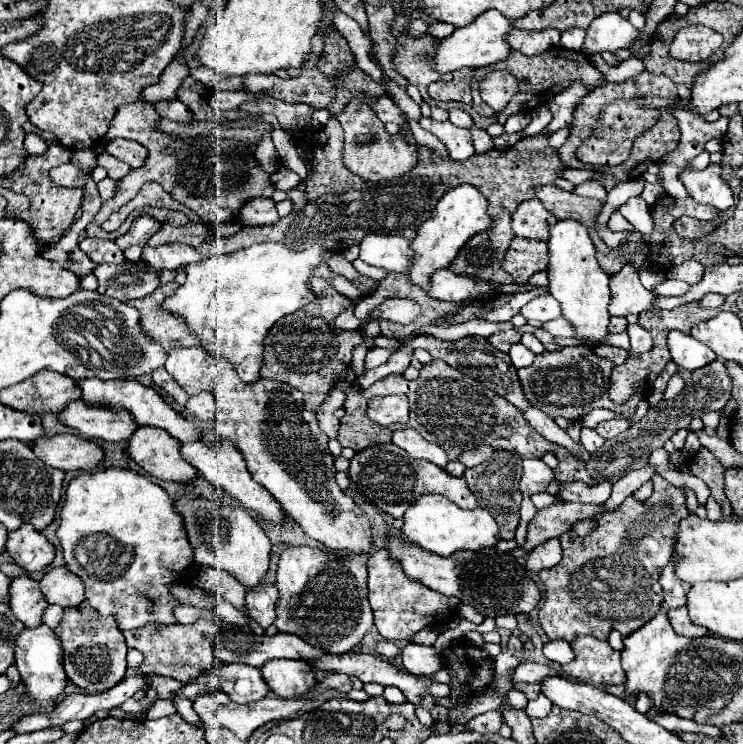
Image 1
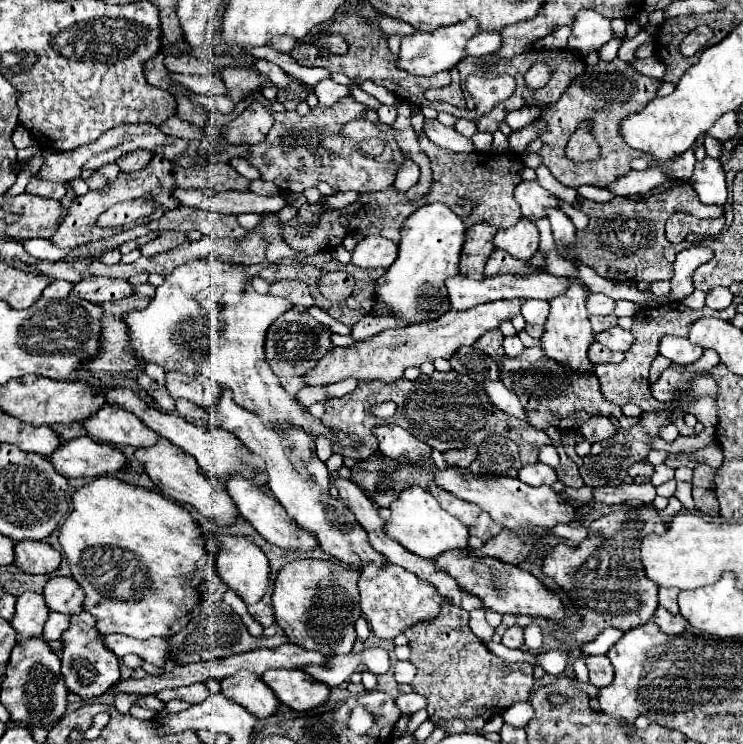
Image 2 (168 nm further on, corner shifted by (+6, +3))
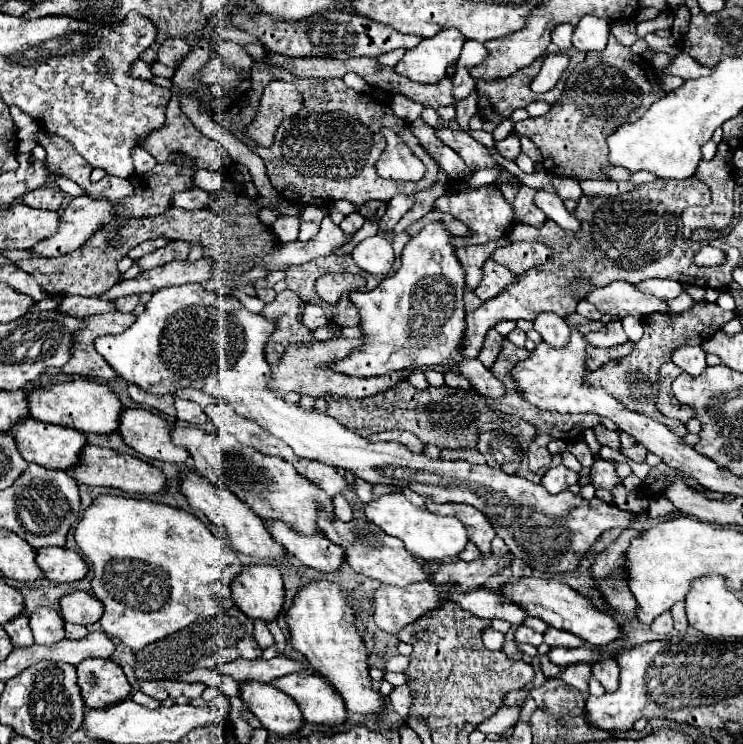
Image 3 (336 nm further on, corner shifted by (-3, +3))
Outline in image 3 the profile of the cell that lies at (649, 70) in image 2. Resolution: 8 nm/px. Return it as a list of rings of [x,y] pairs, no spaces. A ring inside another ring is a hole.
[[[680,52],[680,56],[674,56],[668,66],[660,68],[660,72],[668,74],[668,76],[680,76],[684,80],[690,80],[690,78],[708,76],[710,68],[698,66],[698,62],[694,62],[694,58],[690,58],[686,52]]]

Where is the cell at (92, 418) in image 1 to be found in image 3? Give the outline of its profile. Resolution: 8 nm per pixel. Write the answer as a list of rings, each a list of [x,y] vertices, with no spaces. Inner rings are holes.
[[[144,408],[122,410],[118,434],[130,448],[148,458],[184,464],[190,456],[186,448],[172,444],[168,422]]]

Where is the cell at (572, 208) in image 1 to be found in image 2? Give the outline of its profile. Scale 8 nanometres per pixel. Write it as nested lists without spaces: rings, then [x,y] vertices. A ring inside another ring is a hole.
[[[535,180],[533,182],[521,182],[515,188],[515,200],[517,200],[523,216],[531,218],[531,220],[545,218],[547,208],[553,208],[559,202],[551,192],[541,188],[539,182],[535,182]]]

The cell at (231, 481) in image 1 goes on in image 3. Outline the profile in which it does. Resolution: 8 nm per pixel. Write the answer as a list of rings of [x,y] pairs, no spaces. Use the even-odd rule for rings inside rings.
[[[282,520],[266,522],[272,538],[292,556],[296,556],[302,564],[316,568],[320,572],[334,572],[344,562],[344,550],[330,542],[322,532],[316,534],[298,534],[294,526]]]

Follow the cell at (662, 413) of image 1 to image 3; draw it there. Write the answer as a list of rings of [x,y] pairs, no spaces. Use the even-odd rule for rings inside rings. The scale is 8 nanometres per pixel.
[[[598,458],[594,464],[592,464],[592,470],[590,470],[590,478],[592,478],[592,484],[596,488],[604,488],[608,492],[612,492],[622,480],[616,476],[616,466],[618,462],[614,460],[604,460],[604,458]]]

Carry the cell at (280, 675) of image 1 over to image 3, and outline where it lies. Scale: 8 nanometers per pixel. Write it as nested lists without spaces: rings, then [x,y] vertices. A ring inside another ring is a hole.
[[[294,672],[274,678],[272,684],[288,694],[304,714],[304,720],[324,726],[338,726],[346,720],[342,696],[320,674]]]

